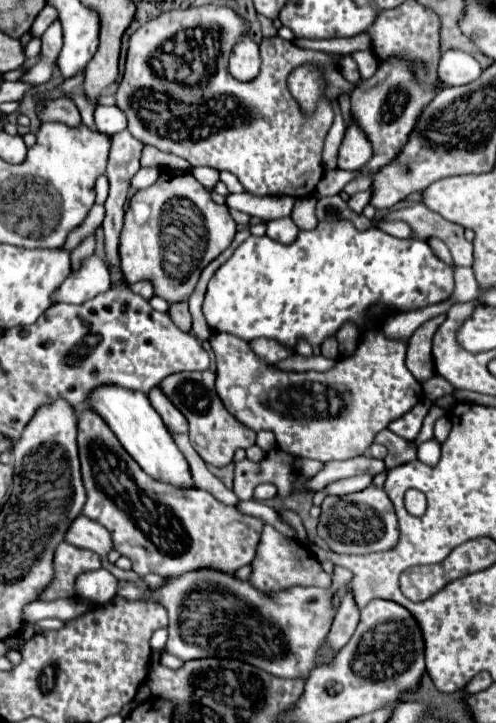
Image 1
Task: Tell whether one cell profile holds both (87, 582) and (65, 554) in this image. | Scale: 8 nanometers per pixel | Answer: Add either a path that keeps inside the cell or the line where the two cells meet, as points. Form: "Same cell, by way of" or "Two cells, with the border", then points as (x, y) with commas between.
Two cells, with the border (75, 596), (76, 579), (78, 579), (78, 577), (82, 575), (82, 573), (98, 570), (103, 567)

